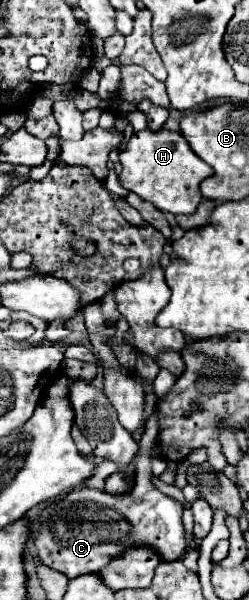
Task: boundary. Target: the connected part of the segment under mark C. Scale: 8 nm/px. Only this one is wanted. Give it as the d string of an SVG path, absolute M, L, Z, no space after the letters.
M150 416L146 424L146 432L140 440L140 458L136 462L136 478L134 486L126 494L108 494L92 488L76 488L68 492L58 504L46 504L40 512L42 526L38 532L32 532L32 540L36 544L38 558L48 568L54 568L68 578L82 576L104 568L112 558L122 554L130 546L148 544L164 558L164 562L176 560L186 546L184 526L182 526L182 510L184 506L162 494L152 482L152 446L158 440L158 432L154 426L156 416Z

